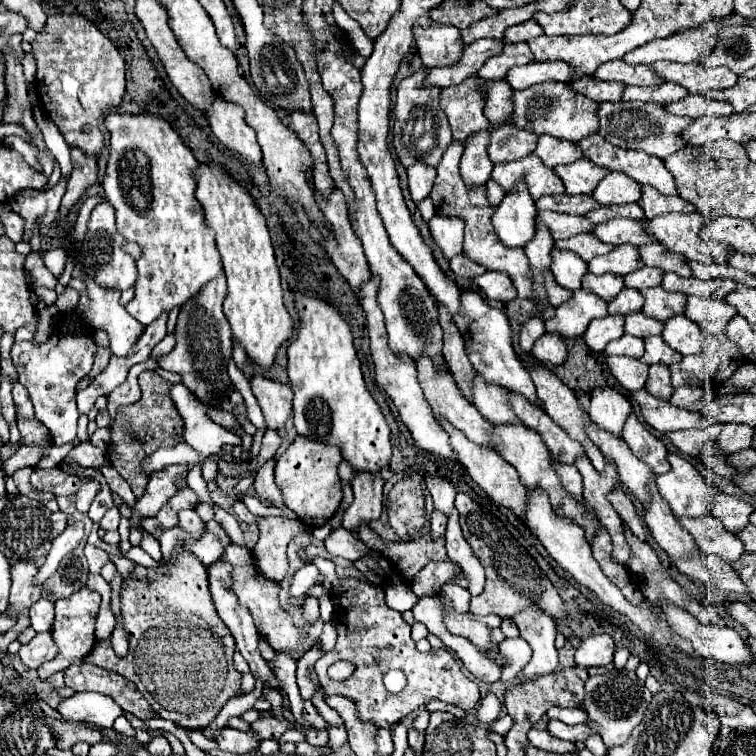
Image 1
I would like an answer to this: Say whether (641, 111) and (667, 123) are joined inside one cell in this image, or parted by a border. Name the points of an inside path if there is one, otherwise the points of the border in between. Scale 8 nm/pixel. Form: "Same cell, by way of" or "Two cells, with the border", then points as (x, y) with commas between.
Same cell, by way of (653, 119)

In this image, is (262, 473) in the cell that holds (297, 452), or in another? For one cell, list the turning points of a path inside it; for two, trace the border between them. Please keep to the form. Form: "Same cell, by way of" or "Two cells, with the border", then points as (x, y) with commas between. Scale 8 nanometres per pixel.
Two cells, with the border (276, 462), (274, 469), (274, 479), (277, 483), (277, 486), (281, 489), (281, 492), (283, 493), (286, 507)

